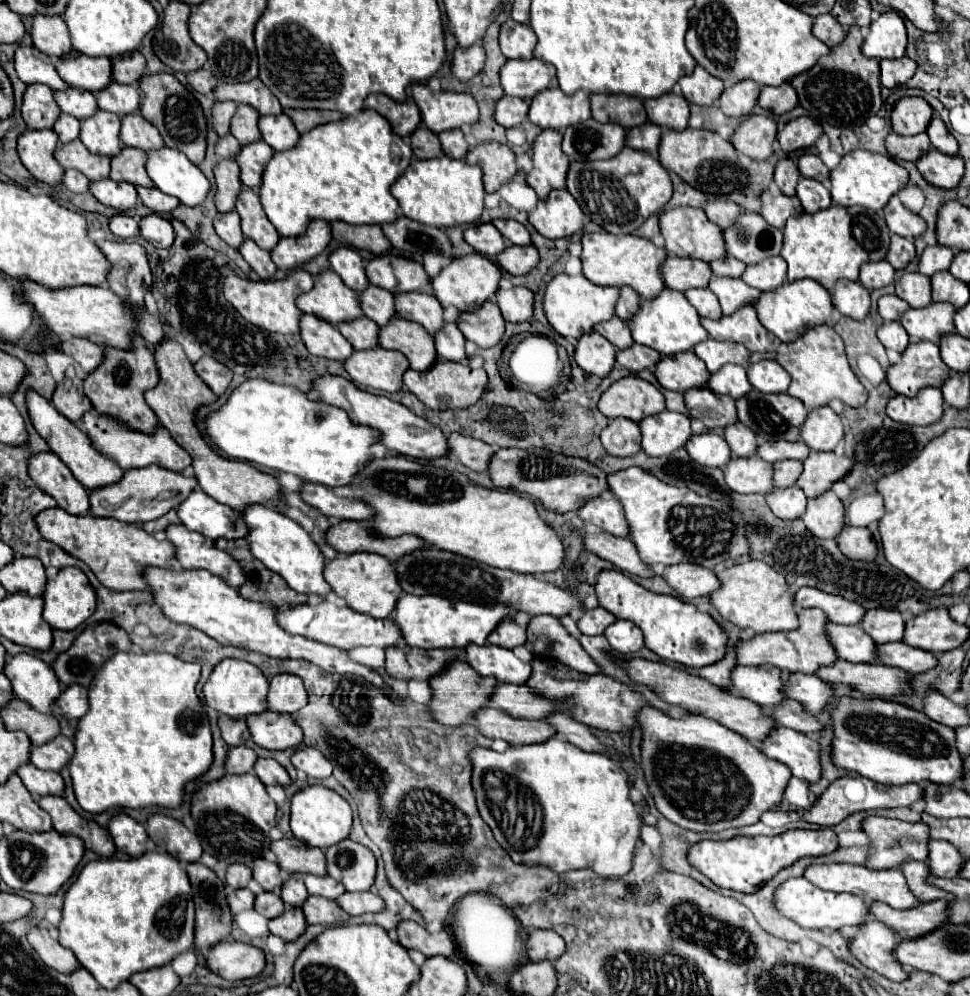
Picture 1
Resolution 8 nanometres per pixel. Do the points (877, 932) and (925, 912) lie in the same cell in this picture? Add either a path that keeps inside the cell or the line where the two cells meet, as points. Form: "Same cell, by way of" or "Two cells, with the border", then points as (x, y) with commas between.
Two cells, with the border (870, 919), (877, 919), (885, 923), (895, 934), (899, 935), (900, 940)

